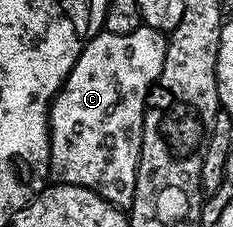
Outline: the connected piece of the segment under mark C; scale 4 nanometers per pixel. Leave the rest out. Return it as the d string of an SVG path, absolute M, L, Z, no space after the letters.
M143 26L132 30L132 34L112 34L103 30L86 43L62 89L50 103L51 181L87 188L117 208L129 209L136 194L136 170L142 149L146 96L157 84L164 66L167 39L167 33Z

